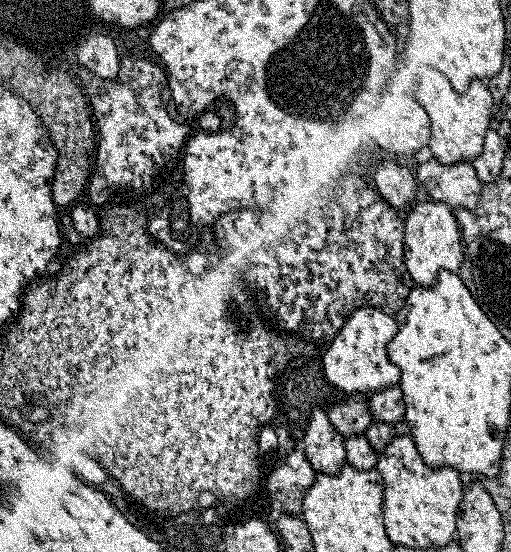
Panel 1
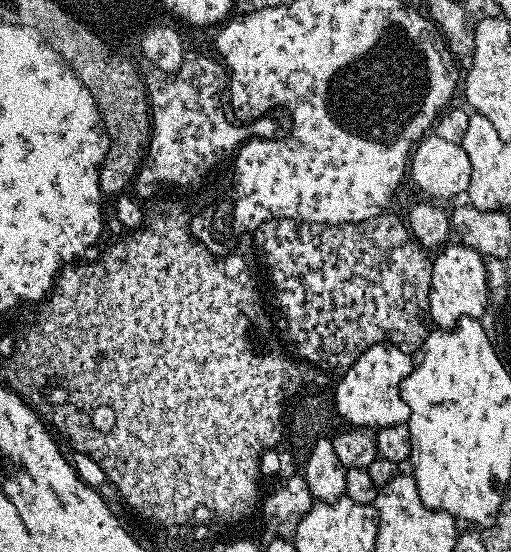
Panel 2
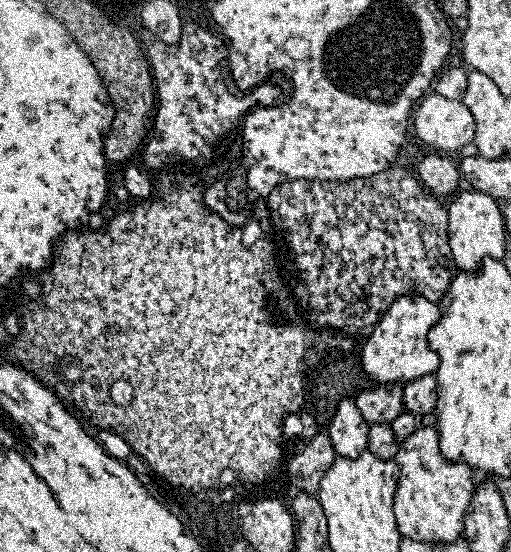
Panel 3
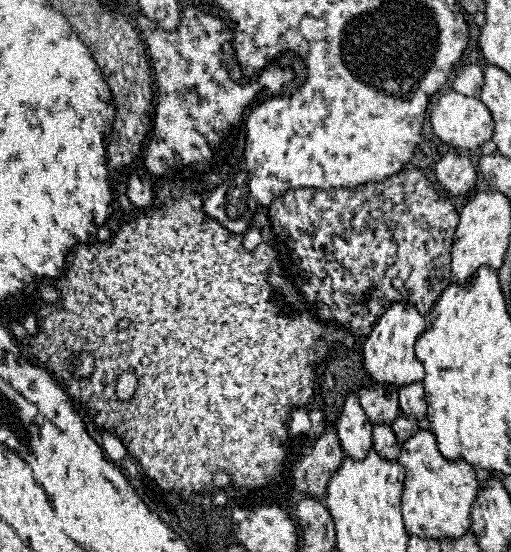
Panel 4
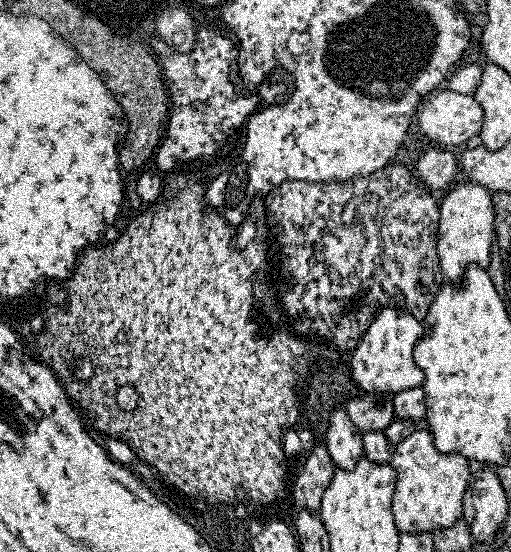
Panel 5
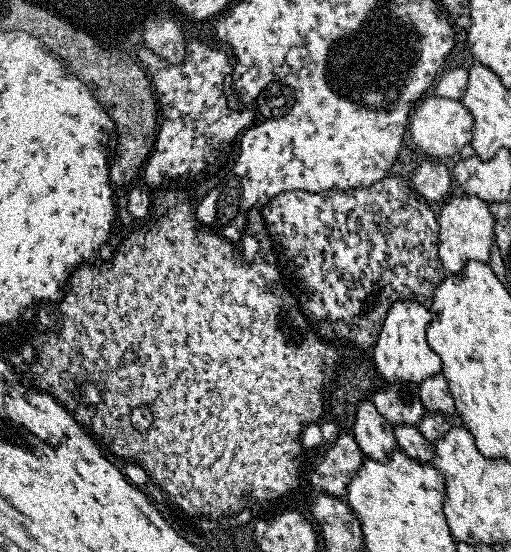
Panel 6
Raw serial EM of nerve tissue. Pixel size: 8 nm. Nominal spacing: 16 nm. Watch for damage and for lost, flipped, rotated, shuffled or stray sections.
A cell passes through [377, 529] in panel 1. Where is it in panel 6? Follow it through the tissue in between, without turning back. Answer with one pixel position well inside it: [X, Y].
[398, 499]

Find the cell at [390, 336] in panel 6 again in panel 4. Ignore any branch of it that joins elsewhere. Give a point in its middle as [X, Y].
[390, 354]

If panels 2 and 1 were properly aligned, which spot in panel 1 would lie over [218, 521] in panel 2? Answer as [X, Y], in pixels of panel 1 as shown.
[223, 504]

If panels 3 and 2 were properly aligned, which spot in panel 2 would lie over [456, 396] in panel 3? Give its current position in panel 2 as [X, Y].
[429, 447]

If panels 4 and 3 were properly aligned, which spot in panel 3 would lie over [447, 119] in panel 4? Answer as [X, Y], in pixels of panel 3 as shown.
[429, 121]

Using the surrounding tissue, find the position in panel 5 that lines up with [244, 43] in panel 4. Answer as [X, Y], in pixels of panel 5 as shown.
[246, 61]

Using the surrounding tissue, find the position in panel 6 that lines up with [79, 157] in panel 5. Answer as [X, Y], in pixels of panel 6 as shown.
[72, 168]

